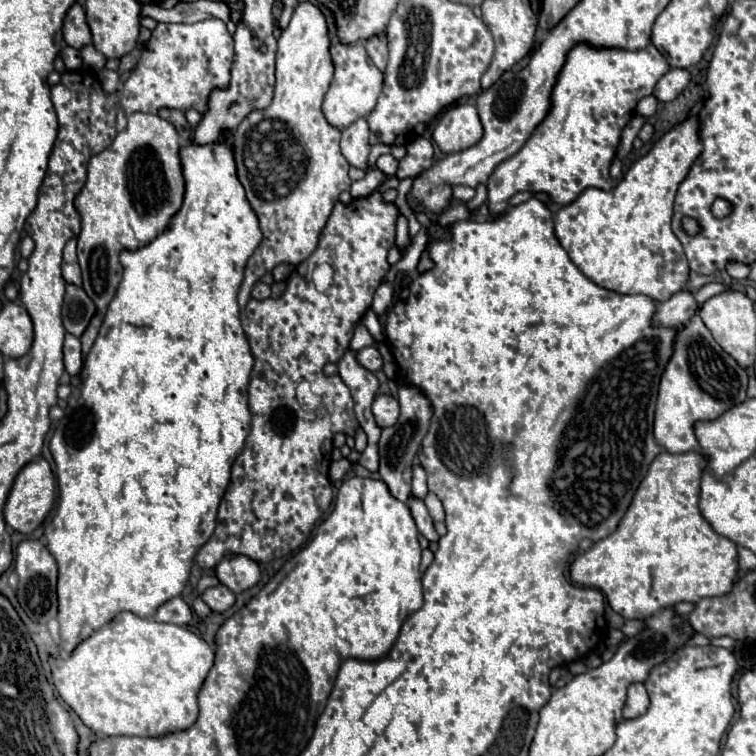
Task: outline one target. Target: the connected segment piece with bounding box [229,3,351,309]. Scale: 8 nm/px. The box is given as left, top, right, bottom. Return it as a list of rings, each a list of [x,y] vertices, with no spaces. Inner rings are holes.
[[[299,3],[293,11],[291,23],[287,29],[283,29],[279,37],[279,49],[277,49],[277,67],[275,67],[275,97],[273,103],[267,109],[253,111],[231,135],[231,149],[237,165],[237,179],[245,187],[247,201],[251,209],[257,215],[259,229],[263,233],[263,241],[255,249],[255,253],[249,257],[245,267],[245,281],[239,289],[239,307],[243,309],[251,297],[251,287],[275,265],[289,263],[299,265],[305,261],[317,247],[317,237],[321,229],[325,227],[329,213],[339,199],[341,191],[351,187],[351,179],[347,175],[349,163],[341,155],[339,139],[341,131],[329,125],[321,113],[323,95],[329,89],[329,83],[333,79],[333,63],[329,57],[329,35],[327,35],[327,23],[321,15],[319,7],[311,3]]]

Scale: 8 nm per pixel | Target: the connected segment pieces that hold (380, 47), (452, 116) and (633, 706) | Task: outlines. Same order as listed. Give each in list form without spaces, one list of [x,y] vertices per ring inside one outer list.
[[[385,35],[371,37],[369,41],[365,41],[365,49],[367,49],[369,57],[373,59],[373,63],[379,67],[379,71],[385,71],[385,65],[387,65],[387,39],[385,39]]]
[[[469,103],[449,107],[441,115],[433,131],[433,141],[443,153],[457,153],[469,149],[481,137],[483,137],[483,125],[479,121],[477,109]]]
[[[643,683],[631,685],[629,693],[627,693],[627,703],[625,703],[625,709],[623,709],[623,717],[625,719],[641,717],[641,715],[647,713],[647,707],[649,707],[649,697],[647,697],[647,691],[645,691]]]

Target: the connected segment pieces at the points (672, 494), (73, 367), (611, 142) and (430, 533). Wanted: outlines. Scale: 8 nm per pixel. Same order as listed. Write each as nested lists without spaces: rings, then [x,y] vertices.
[[[667,451],[659,453],[651,463],[645,479],[641,481],[617,531],[597,541],[581,557],[575,557],[571,565],[571,579],[579,585],[601,589],[613,611],[617,611],[625,619],[643,619],[681,601],[695,603],[703,597],[727,595],[733,589],[733,581],[739,569],[737,545],[731,539],[719,535],[699,511],[699,485],[705,465],[707,457],[699,451],[681,455],[673,455]]]
[[[67,333],[65,335],[65,343],[63,343],[63,363],[69,375],[77,375],[83,367],[83,359],[81,359],[81,341],[79,337]]]
[[[585,43],[575,45],[553,87],[549,115],[519,153],[499,163],[487,181],[491,217],[503,215],[509,199],[519,191],[545,191],[559,205],[573,203],[589,187],[611,191],[609,165],[615,157],[621,131],[635,115],[639,99],[651,95],[667,71],[669,63],[655,47],[623,51],[593,49]]]
[[[409,495],[407,505],[409,505],[409,509],[411,509],[411,515],[413,515],[413,519],[415,519],[415,525],[417,525],[419,533],[421,533],[425,539],[429,539],[429,541],[439,541],[439,535],[437,535],[435,529],[433,529],[433,521],[431,521],[431,517],[429,517],[429,511],[427,511],[423,499],[417,499],[417,497]]]

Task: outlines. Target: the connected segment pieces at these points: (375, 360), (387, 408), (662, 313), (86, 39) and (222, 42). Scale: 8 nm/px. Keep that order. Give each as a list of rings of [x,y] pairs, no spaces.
[[[369,345],[369,347],[361,349],[361,351],[357,353],[357,359],[359,359],[359,363],[361,363],[365,369],[369,369],[369,371],[377,371],[377,369],[381,369],[381,365],[383,365],[381,353],[377,351],[375,345]]]
[[[379,395],[373,401],[373,415],[379,427],[391,427],[399,419],[399,401],[391,395]]]
[[[689,289],[675,293],[671,299],[663,301],[657,305],[657,313],[653,317],[655,325],[663,327],[673,327],[673,325],[683,325],[691,321],[691,317],[697,313],[699,305]]]
[[[73,3],[65,15],[63,37],[65,37],[67,45],[71,45],[75,49],[81,49],[91,43],[91,33],[89,33],[89,25],[85,19],[85,11],[79,3]]]
[[[205,19],[193,25],[187,23],[157,23],[151,39],[147,41],[139,63],[123,83],[119,107],[125,115],[131,113],[157,113],[159,109],[195,107],[199,113],[207,111],[209,95],[215,89],[227,89],[231,81],[233,63],[233,37],[221,19]]]

